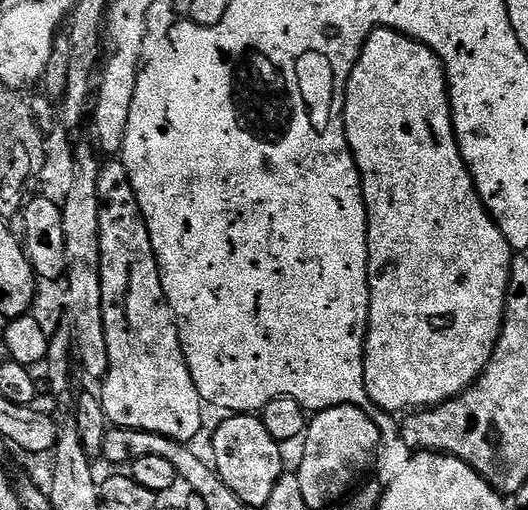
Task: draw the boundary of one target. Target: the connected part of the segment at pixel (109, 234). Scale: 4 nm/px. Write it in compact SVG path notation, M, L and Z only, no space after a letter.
M110 160L103 165L98 181L98 199L100 200L100 292L102 293L102 315L104 316L104 340L108 340L108 372L101 379L100 397L106 413L107 423L111 427L123 430L143 430L160 436L168 436L183 444L190 444L193 437L201 430L203 401L200 392L196 392L196 384L192 380L192 372L188 372L188 364L184 360L184 352L178 335L178 325L174 314L170 311L168 300L164 296L160 267L156 260L156 252L152 248L152 236L148 232L148 224L140 212L140 204L136 200L136 192L132 188L132 180L121 160Z

